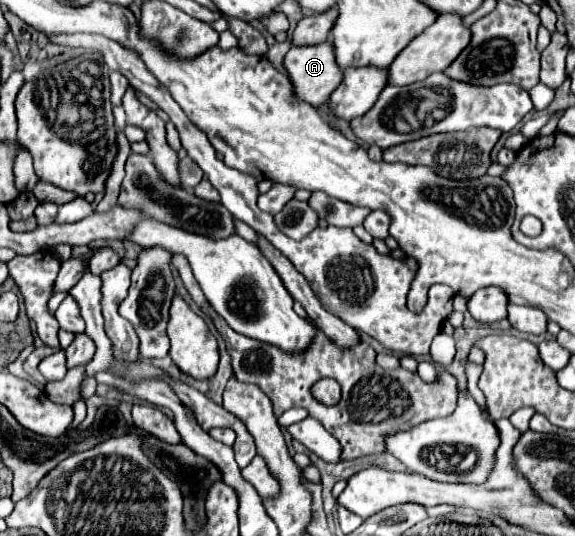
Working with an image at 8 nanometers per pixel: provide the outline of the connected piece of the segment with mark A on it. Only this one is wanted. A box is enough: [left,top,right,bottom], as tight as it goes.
[284,40,342,106]

